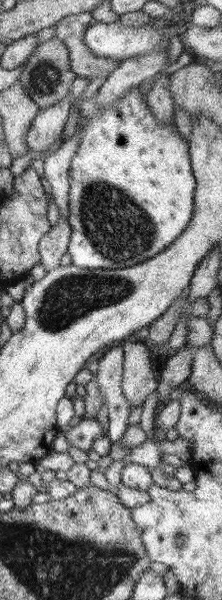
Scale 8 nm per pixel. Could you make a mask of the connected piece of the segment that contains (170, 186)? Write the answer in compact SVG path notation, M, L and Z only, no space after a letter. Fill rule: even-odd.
M137 85L111 107L101 107L94 97L77 98L72 105L81 114L77 126L81 128L81 141L68 173L71 264L90 269L135 266L168 248L191 221L196 179L192 174L189 141L181 136L175 122L163 125L157 121Z

